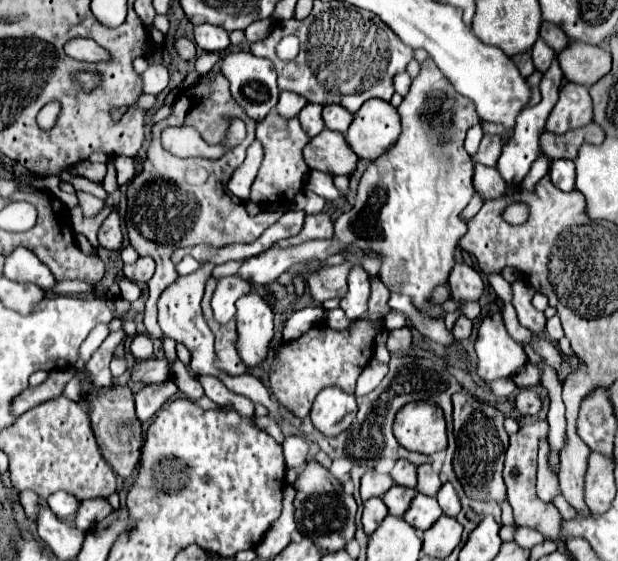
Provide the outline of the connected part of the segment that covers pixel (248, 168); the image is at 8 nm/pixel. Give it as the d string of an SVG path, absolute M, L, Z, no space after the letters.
M255 139L246 152L244 163L236 169L228 182L230 192L243 201L248 200L251 185L256 178L263 156L263 147L260 141Z

